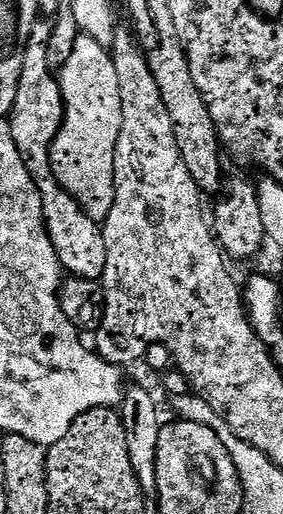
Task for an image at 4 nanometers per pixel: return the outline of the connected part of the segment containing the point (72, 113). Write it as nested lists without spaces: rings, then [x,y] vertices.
[[[78,36],[75,48],[63,63],[63,72],[58,72],[59,87],[63,92],[63,125],[51,145],[51,169],[56,184],[79,203],[84,215],[102,221],[113,209],[115,196],[115,146],[121,133],[121,89],[115,76],[115,60],[108,48],[97,45],[93,37]]]

